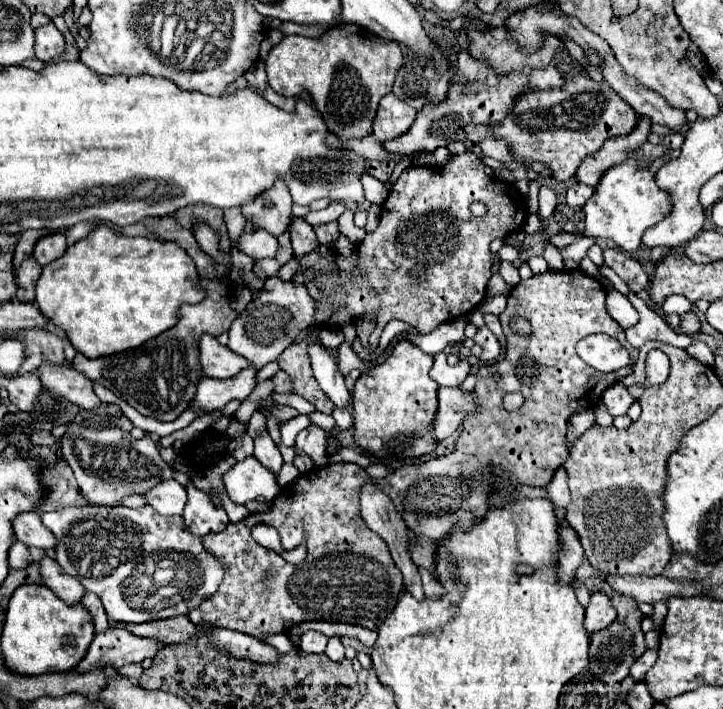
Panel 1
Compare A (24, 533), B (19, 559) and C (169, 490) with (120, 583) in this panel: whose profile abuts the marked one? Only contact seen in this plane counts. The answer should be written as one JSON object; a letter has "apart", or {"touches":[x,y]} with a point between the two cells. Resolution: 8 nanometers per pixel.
{"A":{"touches":[48,530]},"B":"apart","C":{"touches":[160,513]}}

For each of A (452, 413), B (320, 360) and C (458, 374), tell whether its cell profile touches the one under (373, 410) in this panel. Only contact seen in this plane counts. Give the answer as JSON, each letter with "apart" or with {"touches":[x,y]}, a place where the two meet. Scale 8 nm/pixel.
{"A":{"touches":[432,417]},"B":{"touches":[351,401]},"C":{"touches":[430,375]}}

